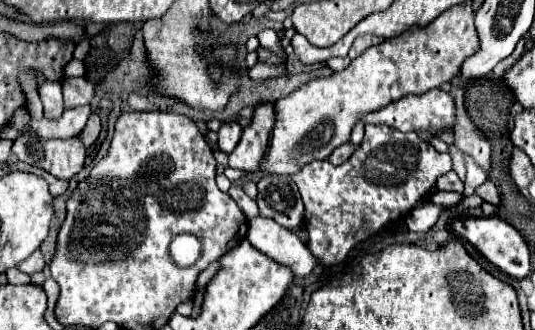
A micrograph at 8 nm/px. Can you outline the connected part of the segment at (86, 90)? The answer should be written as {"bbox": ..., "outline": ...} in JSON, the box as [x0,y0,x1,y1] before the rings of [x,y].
{"bbox":[62,77,96,109],"outline":[[[68,77],[62,83],[62,93],[64,93],[64,107],[72,109],[72,107],[80,107],[80,105],[88,105],[94,97],[96,85],[90,83],[88,79],[82,77]]]}

